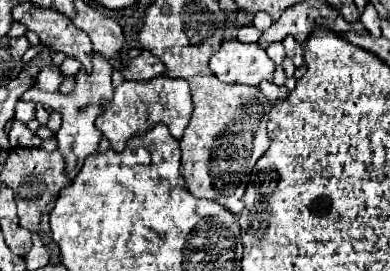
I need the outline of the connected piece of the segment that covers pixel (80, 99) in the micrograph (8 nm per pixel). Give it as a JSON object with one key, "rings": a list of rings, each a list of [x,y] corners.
{"rings":[[[95,55],[95,65],[93,65],[93,73],[89,75],[85,69],[81,69],[75,75],[75,89],[71,93],[63,94],[61,92],[39,91],[39,89],[29,89],[21,95],[21,101],[39,101],[45,105],[51,105],[55,111],[61,113],[63,117],[63,127],[57,133],[57,141],[59,141],[59,151],[65,159],[65,175],[69,179],[75,179],[85,157],[95,155],[99,149],[99,141],[101,141],[101,131],[95,127],[95,119],[103,113],[103,103],[101,101],[109,101],[113,97],[113,87],[111,87],[111,63],[105,57]]]}

